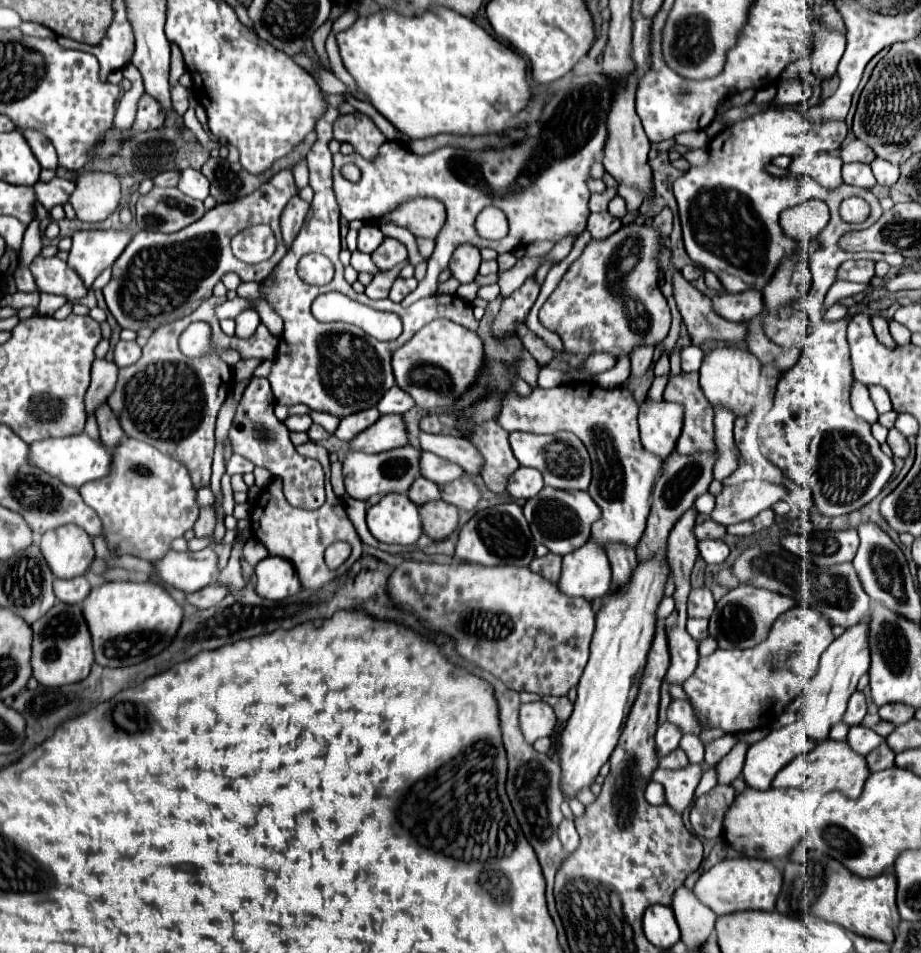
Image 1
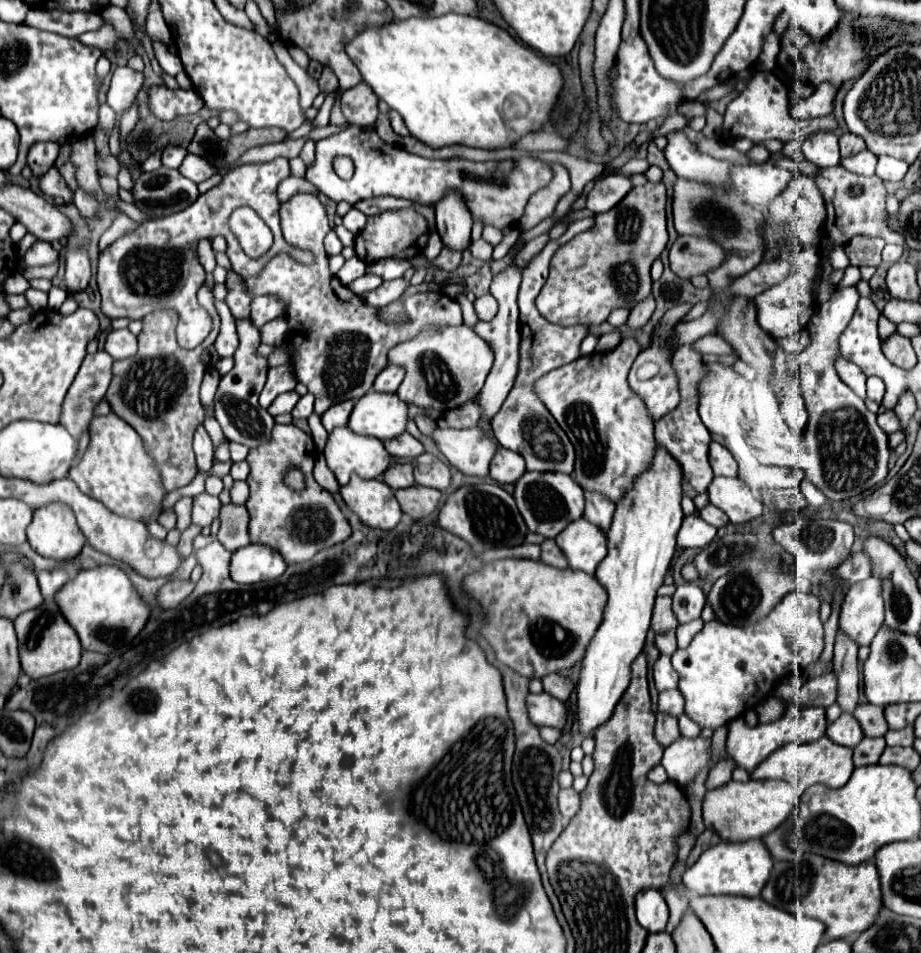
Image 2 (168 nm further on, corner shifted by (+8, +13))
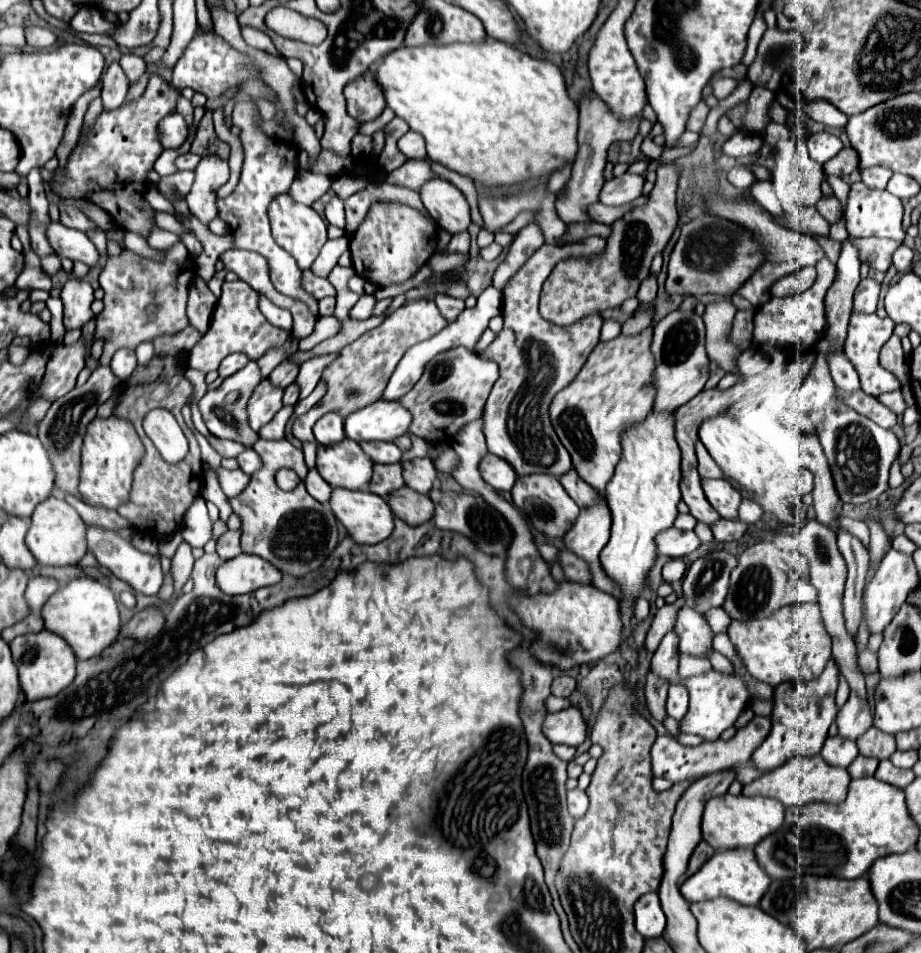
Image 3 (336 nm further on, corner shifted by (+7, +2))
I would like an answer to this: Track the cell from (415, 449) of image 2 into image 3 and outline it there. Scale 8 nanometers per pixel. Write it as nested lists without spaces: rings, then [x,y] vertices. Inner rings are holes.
[[[360,443],[362,449],[374,459],[374,463],[400,463],[402,451],[394,443]]]

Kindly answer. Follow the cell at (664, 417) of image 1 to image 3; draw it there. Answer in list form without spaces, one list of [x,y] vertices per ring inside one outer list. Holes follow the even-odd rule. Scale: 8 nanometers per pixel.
[[[672,311],[668,313],[656,327],[652,337],[652,355],[656,361],[654,373],[652,373],[652,385],[656,389],[654,399],[654,411],[656,413],[674,413],[678,407],[688,403],[696,393],[704,389],[704,383],[708,379],[708,355],[704,349],[704,321],[694,311]]]

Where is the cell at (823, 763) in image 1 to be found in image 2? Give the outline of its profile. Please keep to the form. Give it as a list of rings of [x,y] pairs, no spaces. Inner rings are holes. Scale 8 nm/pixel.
[[[823,736],[811,744],[791,742],[779,750],[775,750],[767,760],[763,760],[763,764],[759,764],[759,768],[755,768],[751,772],[751,778],[767,780],[767,778],[771,778],[771,772],[777,772],[777,774],[783,774],[781,776],[783,780],[787,780],[793,786],[799,786],[801,790],[807,790],[813,784],[825,784],[829,788],[841,788],[843,784],[847,784],[847,780],[853,772],[851,754],[853,754],[851,748],[833,744],[827,736]],[[771,766],[773,766],[773,770],[771,770]]]

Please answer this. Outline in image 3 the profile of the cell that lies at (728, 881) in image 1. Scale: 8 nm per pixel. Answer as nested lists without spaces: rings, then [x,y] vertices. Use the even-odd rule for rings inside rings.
[[[730,849],[730,851],[714,853],[714,857],[708,859],[698,873],[688,877],[680,885],[680,891],[682,891],[682,895],[688,903],[716,899],[716,897],[724,895],[728,899],[742,903],[742,905],[758,905],[764,891],[768,889],[768,885],[770,885],[770,877],[758,865],[754,851],[750,851],[750,849]]]

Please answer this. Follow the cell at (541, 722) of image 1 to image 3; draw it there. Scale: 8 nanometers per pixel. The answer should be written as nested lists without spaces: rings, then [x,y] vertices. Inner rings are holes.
[[[568,707],[556,713],[548,713],[542,723],[542,733],[552,743],[564,743],[578,747],[586,737],[586,721],[576,707]]]

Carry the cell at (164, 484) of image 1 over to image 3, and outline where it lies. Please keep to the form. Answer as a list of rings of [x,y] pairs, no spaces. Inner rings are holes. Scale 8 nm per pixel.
[[[96,417],[88,425],[88,433],[84,437],[82,447],[82,475],[78,491],[88,505],[102,505],[110,511],[116,511],[120,505],[128,503],[132,489],[132,473],[144,455],[144,447],[134,427],[128,421],[118,417],[100,419]]]

